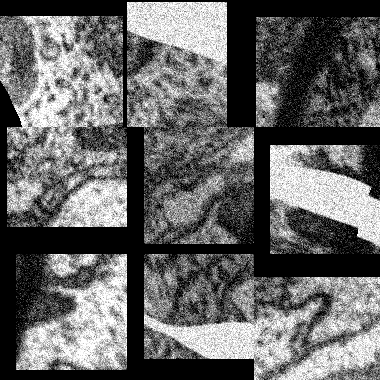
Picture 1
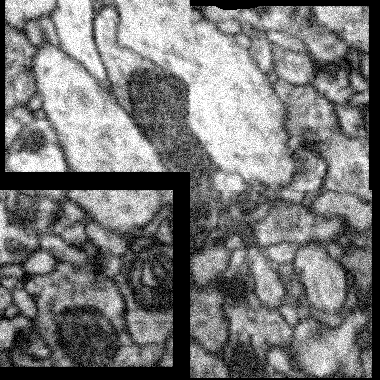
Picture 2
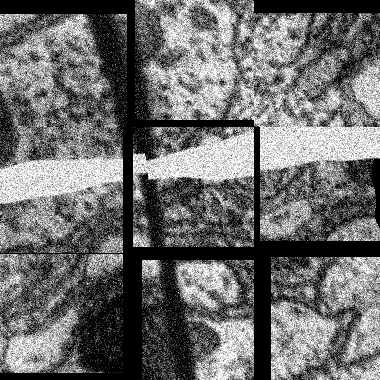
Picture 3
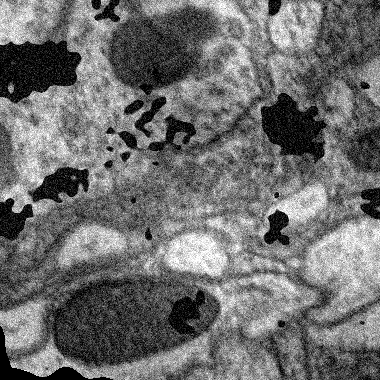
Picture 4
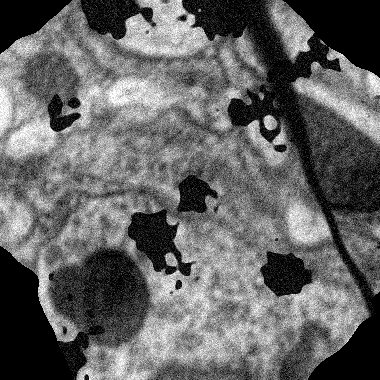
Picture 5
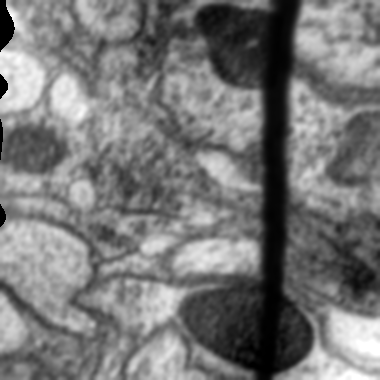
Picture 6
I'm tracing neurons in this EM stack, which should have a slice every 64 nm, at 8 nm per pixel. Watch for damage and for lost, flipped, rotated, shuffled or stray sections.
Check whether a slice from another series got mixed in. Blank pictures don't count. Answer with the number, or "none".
2

